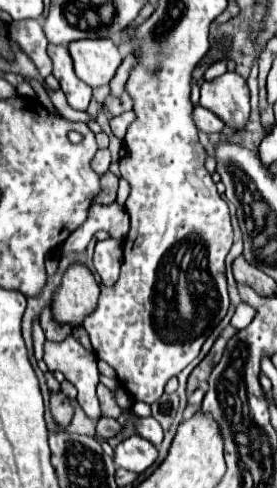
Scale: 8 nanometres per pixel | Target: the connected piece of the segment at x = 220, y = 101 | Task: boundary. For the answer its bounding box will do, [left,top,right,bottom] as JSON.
[199,73,249,131]

